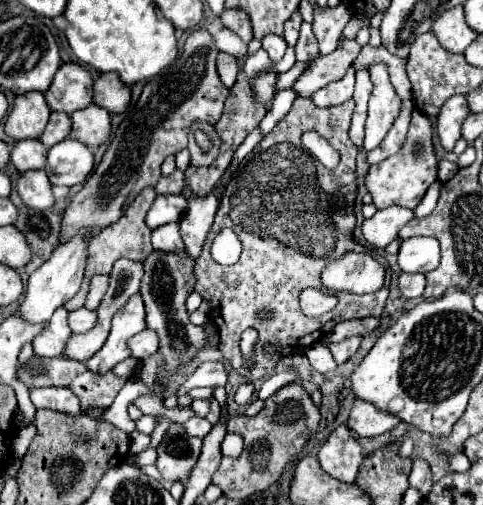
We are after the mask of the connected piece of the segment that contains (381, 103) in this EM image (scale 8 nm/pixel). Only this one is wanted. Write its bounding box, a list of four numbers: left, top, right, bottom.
[364,64,400,148]

